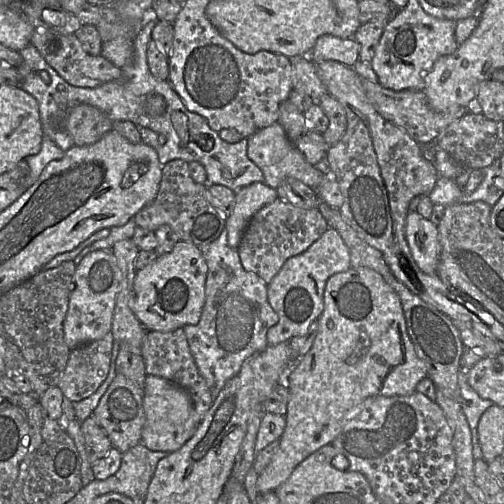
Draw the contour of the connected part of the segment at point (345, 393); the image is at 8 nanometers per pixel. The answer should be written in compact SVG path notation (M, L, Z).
M351 267L347 271L330 276L326 282L324 291L324 310L318 319L318 332L312 347L300 360L291 363L291 368L288 370L285 377L286 384L290 391L290 399L285 415L286 427L282 436L279 438L280 445L273 455L271 462L258 474L256 486L259 494L262 495L268 492L274 492L280 485L288 480L293 470L307 457L321 447L331 444L342 431L343 426L350 416L367 398L372 396L391 397L410 395L416 391L416 385L425 377L428 377L427 366L425 362L417 356L414 344L409 337L401 300L395 290L384 280L383 276L368 267Z

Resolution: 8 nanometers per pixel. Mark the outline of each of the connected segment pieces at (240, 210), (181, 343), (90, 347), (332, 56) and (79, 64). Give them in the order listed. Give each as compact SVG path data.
M264 182L252 183L238 190L234 209L226 219L229 246L237 249L253 215L278 198L277 190Z
M184 328L169 332L148 330L142 343L141 354L146 373L167 379L185 389L193 401L199 419L202 420L213 403L213 397L191 355Z
M109 332L102 339L84 343L70 351L66 367L58 383L66 398L72 402L78 402L89 397L99 388L109 373L112 348L113 335Z
M333 35L320 36L312 51L314 62L337 61L349 67L354 67L359 60L360 45L354 38L340 38Z
M35 29L31 36L33 45L44 60L71 86L95 88L122 78L121 68L102 55L92 56L82 47L74 34L62 34L47 29Z

